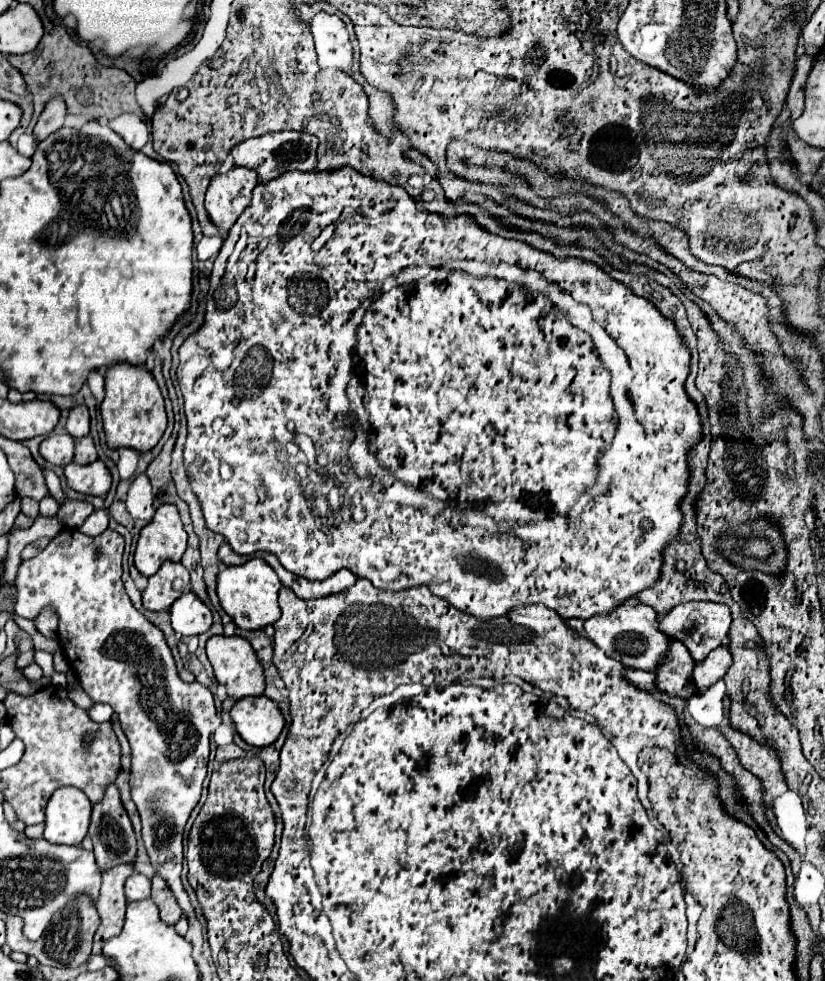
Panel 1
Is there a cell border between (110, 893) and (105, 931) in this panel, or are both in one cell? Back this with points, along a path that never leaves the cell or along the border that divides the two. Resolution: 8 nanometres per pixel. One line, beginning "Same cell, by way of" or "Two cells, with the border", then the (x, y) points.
Same cell, by way of (112, 913)

